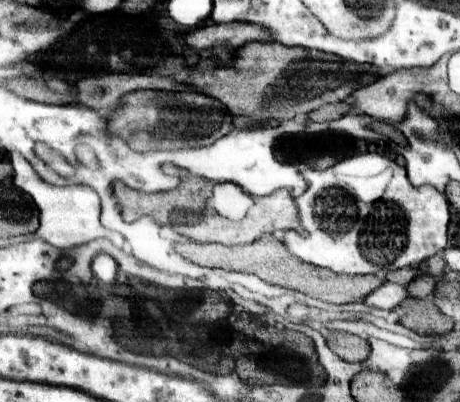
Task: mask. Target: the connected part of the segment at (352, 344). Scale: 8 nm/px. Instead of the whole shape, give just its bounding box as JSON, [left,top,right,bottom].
[326,331,370,363]

